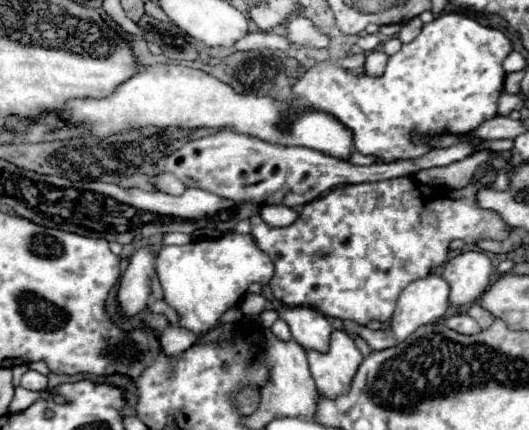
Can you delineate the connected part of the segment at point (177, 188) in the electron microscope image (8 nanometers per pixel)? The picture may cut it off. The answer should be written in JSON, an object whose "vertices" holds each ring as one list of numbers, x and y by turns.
{"vertices":[[159,173,159,175,149,177,149,181,155,185,157,191,169,193,169,195,181,195,181,191,187,189,173,173]]}

